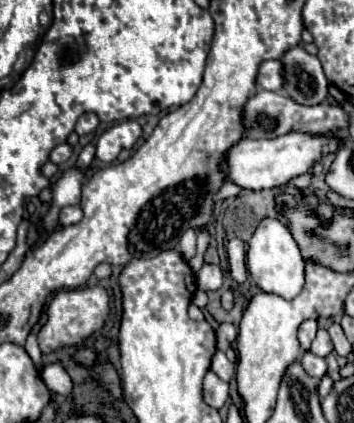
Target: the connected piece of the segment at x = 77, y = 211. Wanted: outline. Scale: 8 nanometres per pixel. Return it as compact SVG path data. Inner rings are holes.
M77 205L63 207L59 213L59 225L75 225L81 221L81 217L83 217L81 207L77 207Z

